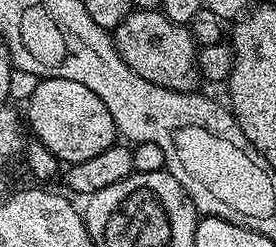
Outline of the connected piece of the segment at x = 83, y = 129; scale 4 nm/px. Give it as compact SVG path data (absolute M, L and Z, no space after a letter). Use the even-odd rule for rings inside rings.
M39 79L36 93L32 93L24 110L29 130L31 127L38 134L35 135L37 142L45 145L63 164L88 161L88 157L96 157L96 153L104 153L104 149L115 146L116 128L112 113L108 113L108 105L104 105L92 89L77 81Z

